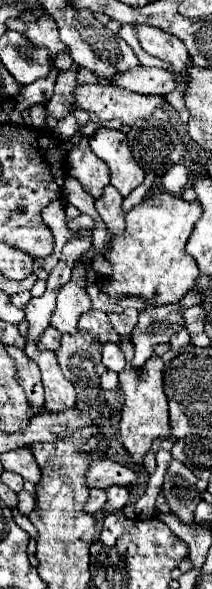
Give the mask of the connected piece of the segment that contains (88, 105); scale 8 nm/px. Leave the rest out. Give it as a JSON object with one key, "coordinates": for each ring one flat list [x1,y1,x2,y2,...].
{"coordinates":[[115,84,79,86,73,102,73,110,83,108,87,112,95,112,101,122,119,118,127,126,133,126,137,118,147,118,157,106,167,106,165,96,143,96,127,92]]}

